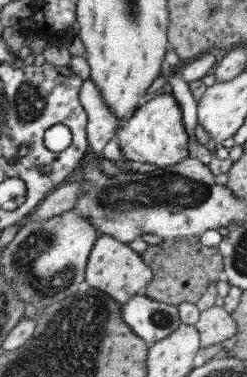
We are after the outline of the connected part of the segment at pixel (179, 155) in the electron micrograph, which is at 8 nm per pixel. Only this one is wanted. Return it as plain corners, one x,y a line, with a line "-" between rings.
171,93
158,94
144,103
128,120
120,123
116,139
125,157
132,162
152,164
152,166
172,167
188,156
188,136
184,132
180,110

